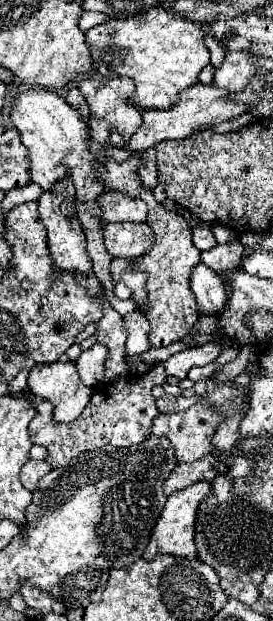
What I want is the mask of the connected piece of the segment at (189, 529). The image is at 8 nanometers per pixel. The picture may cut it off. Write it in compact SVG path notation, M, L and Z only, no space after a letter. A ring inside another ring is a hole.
M195 483L183 491L175 491L167 503L165 503L165 509L161 513L161 517L157 519L157 525L151 533L151 539L149 539L149 545L143 553L143 559L151 561L155 559L157 555L173 555L173 557L187 557L187 559L193 559L195 557L195 543L193 543L193 533L195 533L195 517L197 517L197 507L199 503L211 493L211 485L209 483Z

